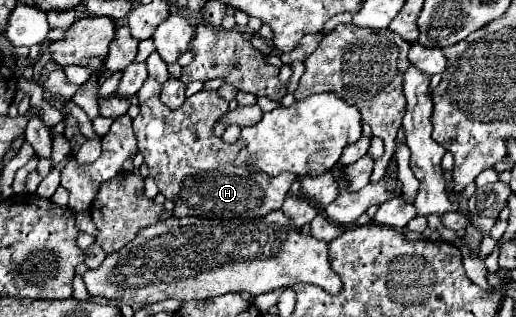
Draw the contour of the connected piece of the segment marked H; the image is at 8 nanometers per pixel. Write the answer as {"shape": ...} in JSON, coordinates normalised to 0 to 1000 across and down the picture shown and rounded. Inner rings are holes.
{"shape":[[[287,243],[264,300],[271,312],[271,363],[256,382],[256,394],[260,394],[260,426],[267,438],[267,476],[279,489],[279,508],[310,609],[322,628],[337,634],[341,685],[380,678],[380,685],[415,685],[415,691],[484,691],[547,653],[547,634],[570,571],[570,552],[543,546],[539,558],[500,558],[500,546],[484,539],[481,527],[453,521],[473,451],[467,438],[450,454],[438,451],[434,438],[415,426],[419,375],[442,344],[442,325],[430,306],[422,306],[419,287],[380,293],[364,306],[353,325],[353,338],[341,350],[322,344],[322,331],[310,319],[310,262],[298,256],[298,243]]]}

